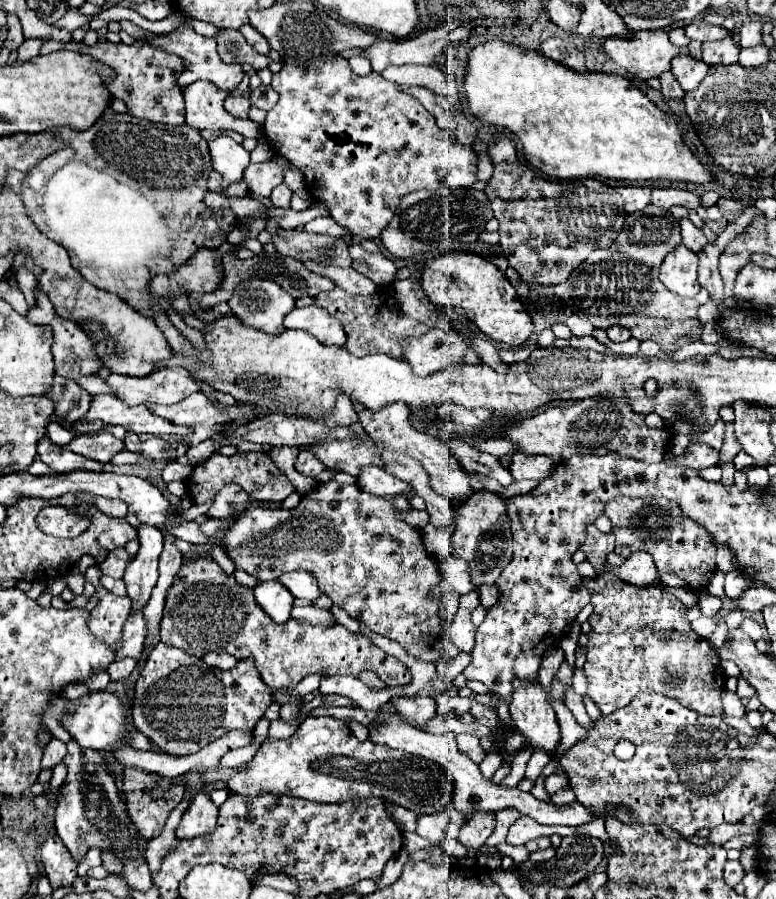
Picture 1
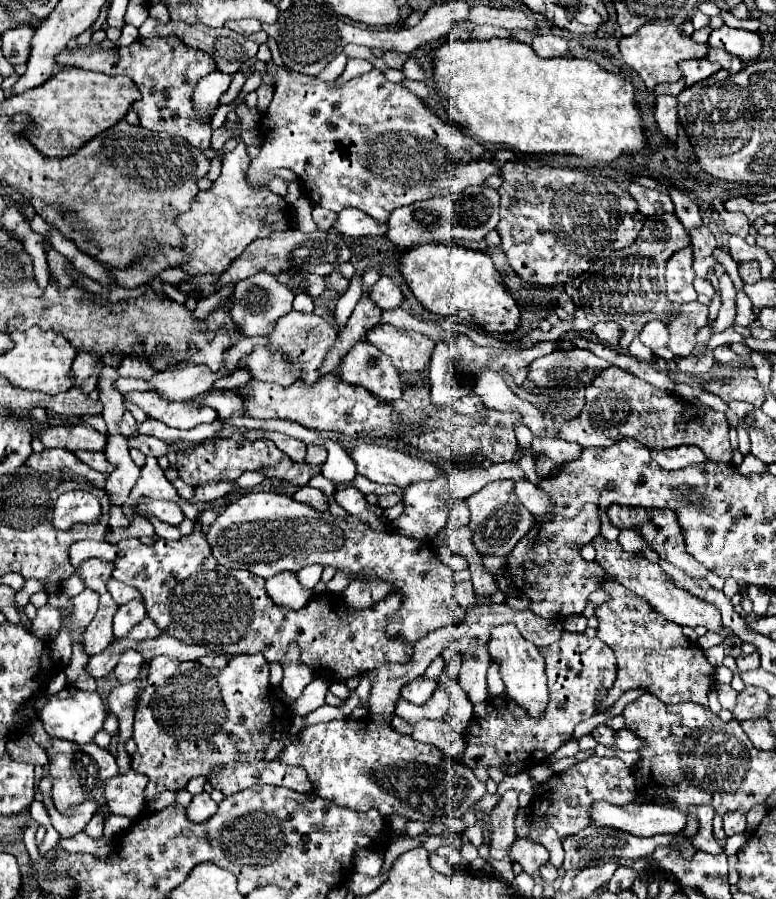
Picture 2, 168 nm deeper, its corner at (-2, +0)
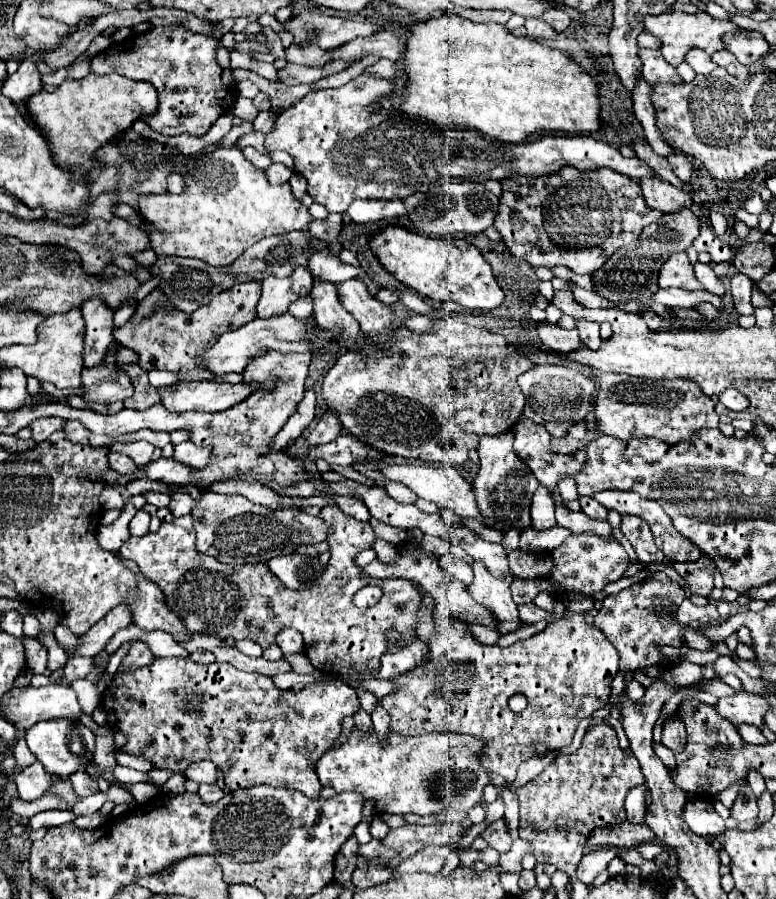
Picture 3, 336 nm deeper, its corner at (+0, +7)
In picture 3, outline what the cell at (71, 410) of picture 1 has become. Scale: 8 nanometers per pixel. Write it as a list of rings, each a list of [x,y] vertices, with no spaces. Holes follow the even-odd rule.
[[[85,301],[81,307],[85,319],[85,347],[83,347],[83,365],[87,369],[99,367],[105,361],[107,347],[113,339],[113,311],[99,301]]]

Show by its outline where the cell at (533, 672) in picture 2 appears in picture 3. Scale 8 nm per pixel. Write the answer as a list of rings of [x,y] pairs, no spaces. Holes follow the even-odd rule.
[[[473,563],[473,573],[475,573],[475,579],[469,585],[469,593],[477,603],[481,603],[485,609],[497,615],[495,629],[499,631],[499,635],[503,637],[507,633],[517,631],[519,613],[509,591],[511,577],[507,577],[505,581],[499,581],[485,569],[483,563]]]

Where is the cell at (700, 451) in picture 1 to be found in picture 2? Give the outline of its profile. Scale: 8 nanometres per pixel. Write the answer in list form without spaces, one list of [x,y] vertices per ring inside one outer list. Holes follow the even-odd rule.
[[[673,446],[667,450],[651,450],[651,458],[663,468],[663,470],[679,470],[689,464],[701,464],[705,462],[703,450],[697,446]]]

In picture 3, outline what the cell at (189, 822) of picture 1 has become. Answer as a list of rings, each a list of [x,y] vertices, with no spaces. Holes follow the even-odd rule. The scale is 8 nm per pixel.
[[[199,785],[199,789],[197,789],[197,795],[201,797],[201,801],[203,803],[217,803],[225,793],[217,787],[217,785]]]

